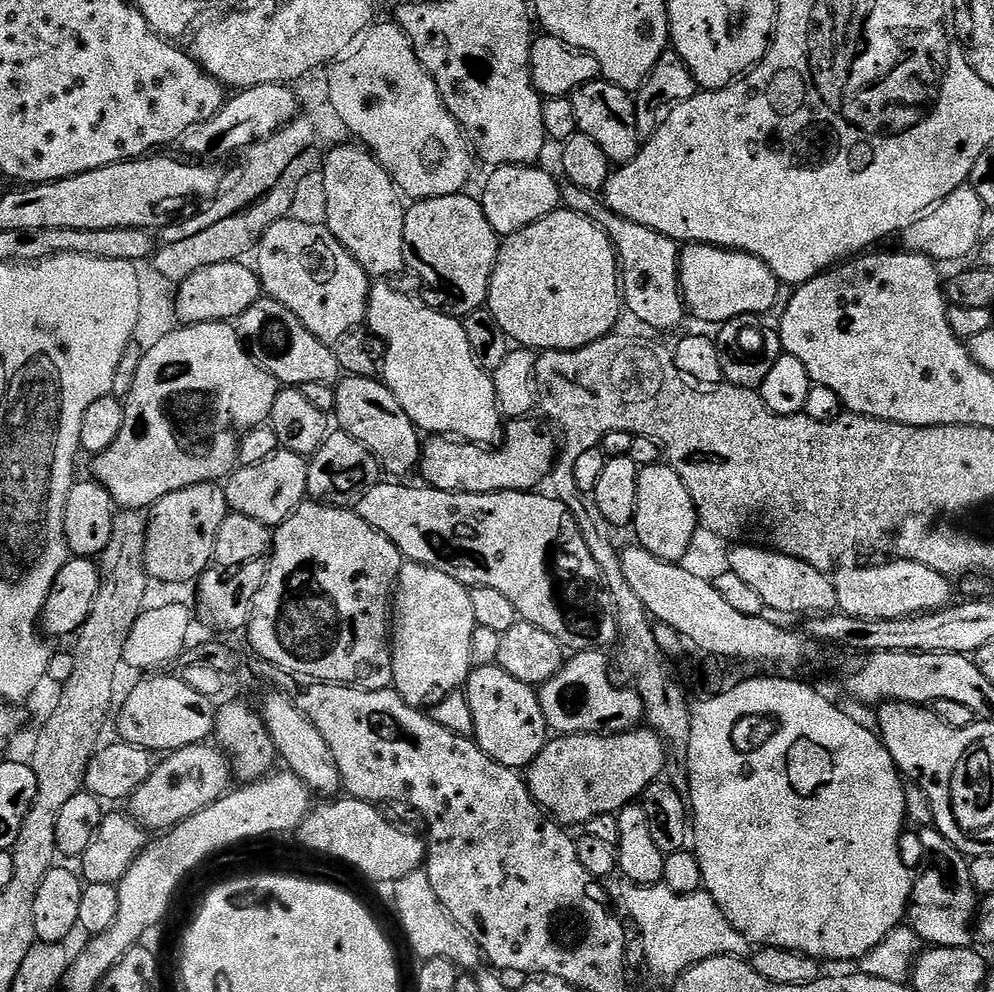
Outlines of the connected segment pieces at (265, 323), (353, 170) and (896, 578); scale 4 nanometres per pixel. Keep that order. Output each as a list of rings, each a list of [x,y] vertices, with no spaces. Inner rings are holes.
[[[267,298],[256,300],[254,306],[250,306],[250,310],[243,312],[234,321],[234,327],[236,333],[240,335],[244,347],[251,354],[253,362],[262,370],[266,370],[266,374],[274,377],[276,383],[281,386],[299,386],[306,382],[322,382],[323,384],[335,385],[341,379],[340,363],[335,351],[323,340],[320,340],[314,334],[310,334],[310,330],[306,330],[306,326],[302,326],[300,319],[290,310],[286,310],[286,306],[282,306],[282,302]]]
[[[359,143],[340,144],[322,160],[324,176],[324,216],[330,231],[346,251],[364,267],[372,278],[396,278],[405,271],[404,263],[404,213],[406,200],[392,180],[392,176],[380,165],[380,161],[367,147]]]
[[[903,558],[889,568],[837,567],[834,573],[836,608],[854,618],[902,618],[949,607],[952,588],[949,577]]]

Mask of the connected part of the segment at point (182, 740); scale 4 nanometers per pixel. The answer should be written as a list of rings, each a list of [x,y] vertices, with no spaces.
[[[152,674],[149,680],[136,684],[120,708],[120,736],[125,744],[146,748],[153,754],[177,752],[186,746],[203,744],[213,735],[217,709],[207,696],[190,690],[179,675]]]

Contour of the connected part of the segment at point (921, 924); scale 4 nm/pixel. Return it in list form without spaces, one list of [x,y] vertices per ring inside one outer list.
[[[925,827],[921,832],[924,833],[920,836],[920,844],[928,855],[928,868],[918,872],[912,885],[912,901],[908,903],[906,917],[907,927],[913,928],[916,936],[928,946],[969,947],[974,940],[978,893],[970,882],[968,860],[935,827]]]

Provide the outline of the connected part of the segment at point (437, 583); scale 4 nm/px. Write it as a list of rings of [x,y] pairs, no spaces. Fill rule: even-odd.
[[[406,562],[400,567],[400,576],[396,579],[394,589],[394,603],[390,608],[390,643],[392,645],[392,688],[404,699],[411,708],[427,709],[437,704],[442,698],[446,698],[452,692],[459,692],[468,683],[468,675],[472,673],[473,667],[470,662],[470,638],[476,629],[474,609],[470,606],[470,591],[460,584],[450,574],[442,574],[442,570],[434,570],[425,564],[413,564]]]

